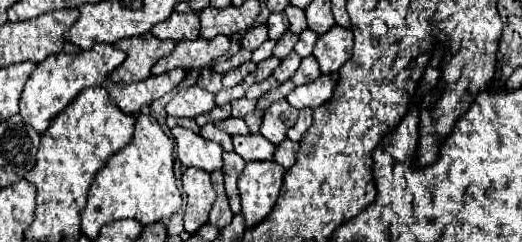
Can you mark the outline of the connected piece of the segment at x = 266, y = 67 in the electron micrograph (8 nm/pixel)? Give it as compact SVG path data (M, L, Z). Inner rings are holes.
M270 56L270 58L266 58L264 62L260 62L258 68L256 68L256 78L258 78L258 82L270 78L272 72L274 72L274 68L276 68L278 64L280 64L280 60L278 60L276 56Z

